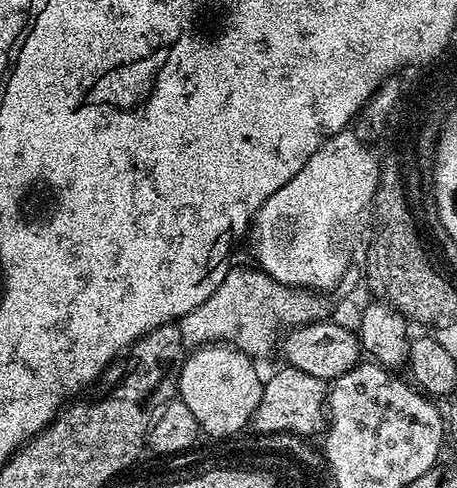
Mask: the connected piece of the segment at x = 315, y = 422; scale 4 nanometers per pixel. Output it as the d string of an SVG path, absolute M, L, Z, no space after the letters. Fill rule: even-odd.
M281 366L273 377L264 381L259 398L259 406L251 421L252 431L261 436L269 436L273 432L293 433L302 438L310 438L324 433L327 427L327 384L311 374L303 374L303 370Z

